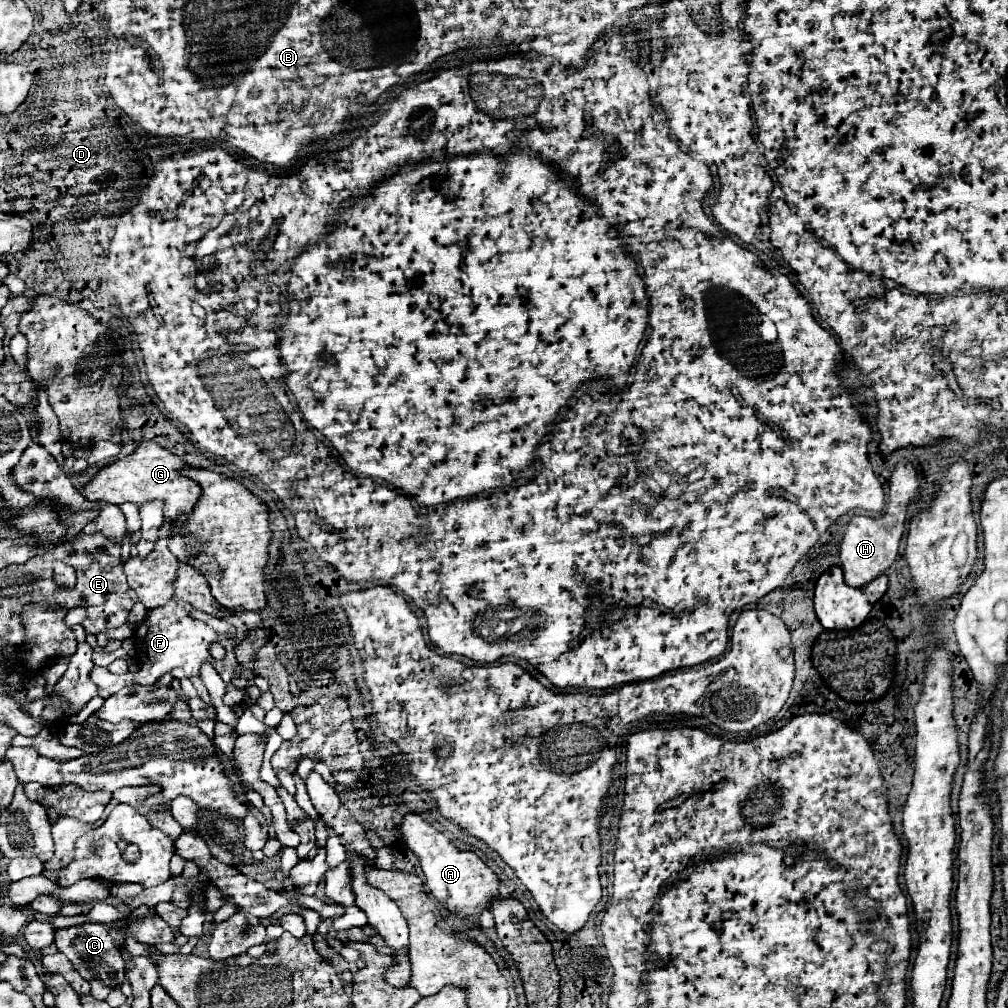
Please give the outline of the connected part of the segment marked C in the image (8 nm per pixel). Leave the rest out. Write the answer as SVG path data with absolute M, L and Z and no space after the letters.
M83 923L83 925L55 931L57 949L73 963L79 975L83 975L83 979L89 981L91 995L95 995L95 999L107 999L111 991L121 989L125 979L123 959L119 955L121 943L115 935L119 935L117 929L113 929L111 925L101 925L101 923Z

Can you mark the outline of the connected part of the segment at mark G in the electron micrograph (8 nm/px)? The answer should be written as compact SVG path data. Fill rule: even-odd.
M147 441L147 443L141 443L125 459L103 467L87 487L85 497L91 501L111 501L113 505L121 505L125 501L143 505L153 499L163 499L167 519L173 519L177 515L189 515L195 503L199 501L201 487L193 479L181 473L183 467L187 467L187 463L181 457L173 455L169 449L157 445L155 441Z

